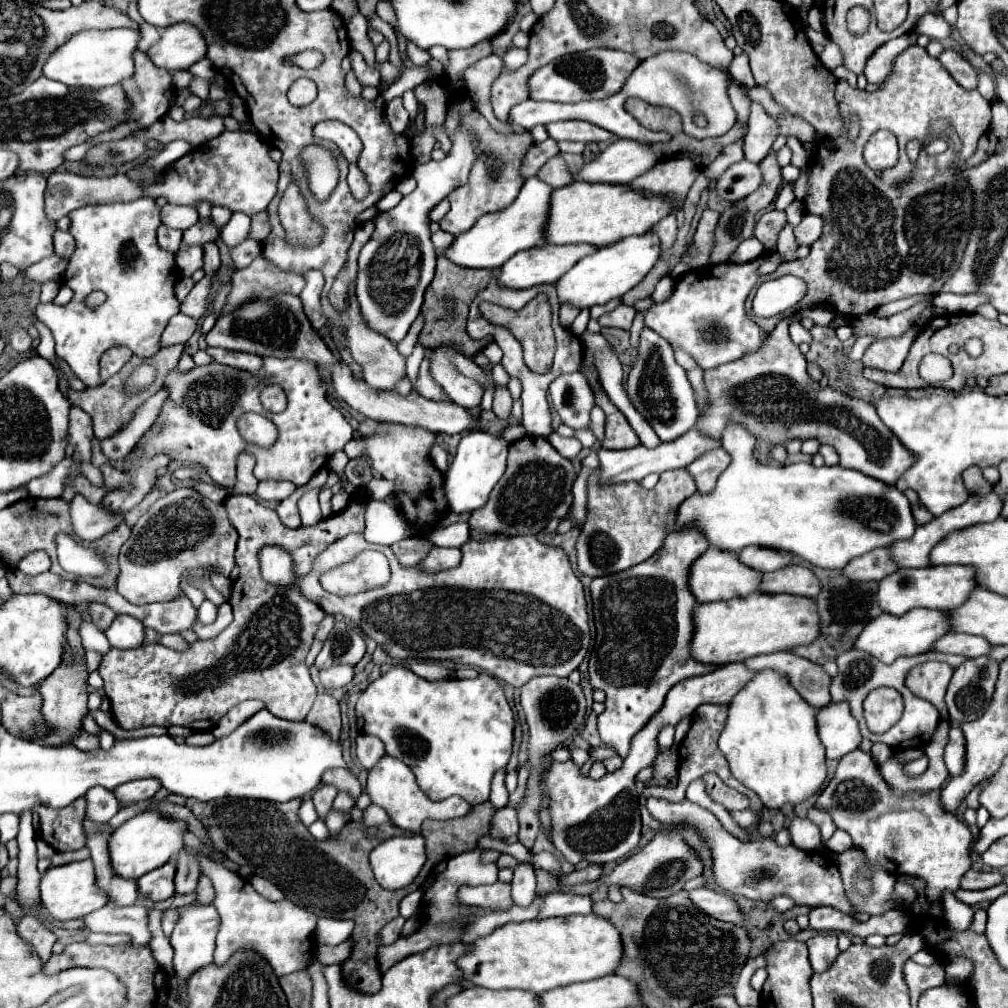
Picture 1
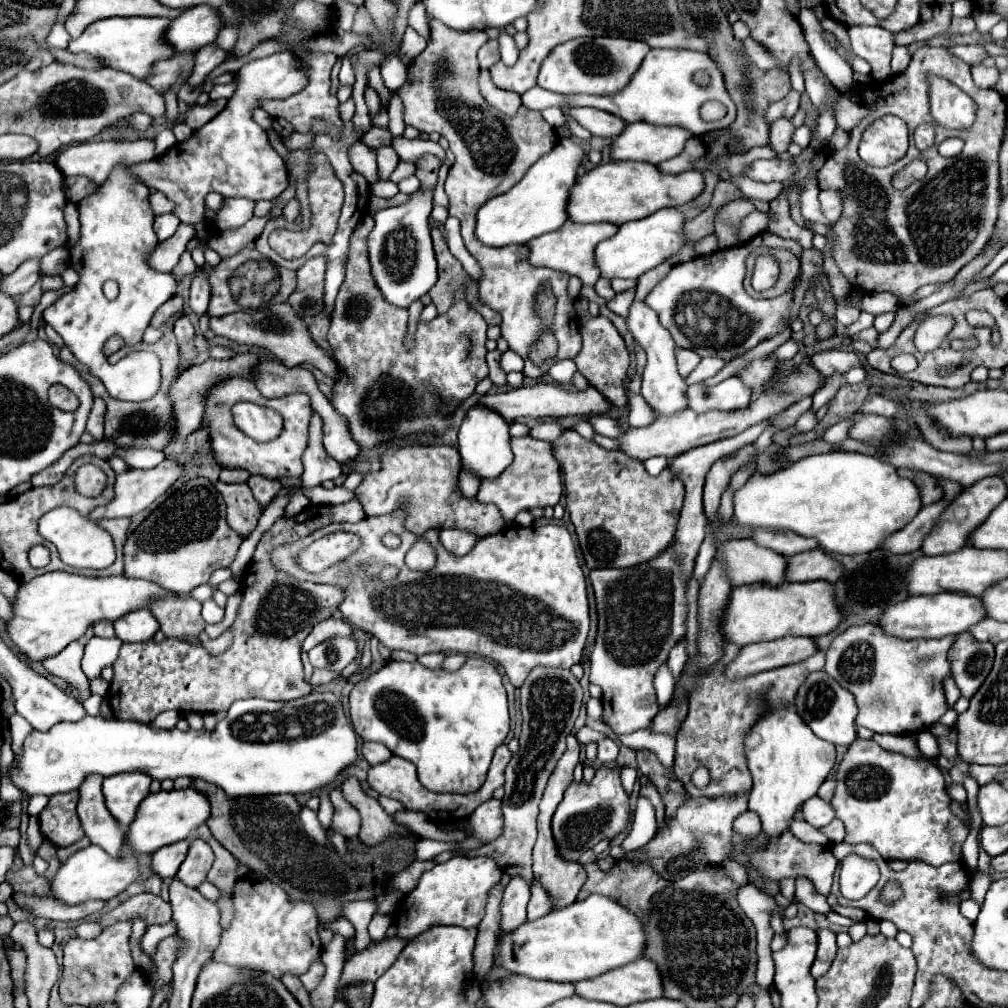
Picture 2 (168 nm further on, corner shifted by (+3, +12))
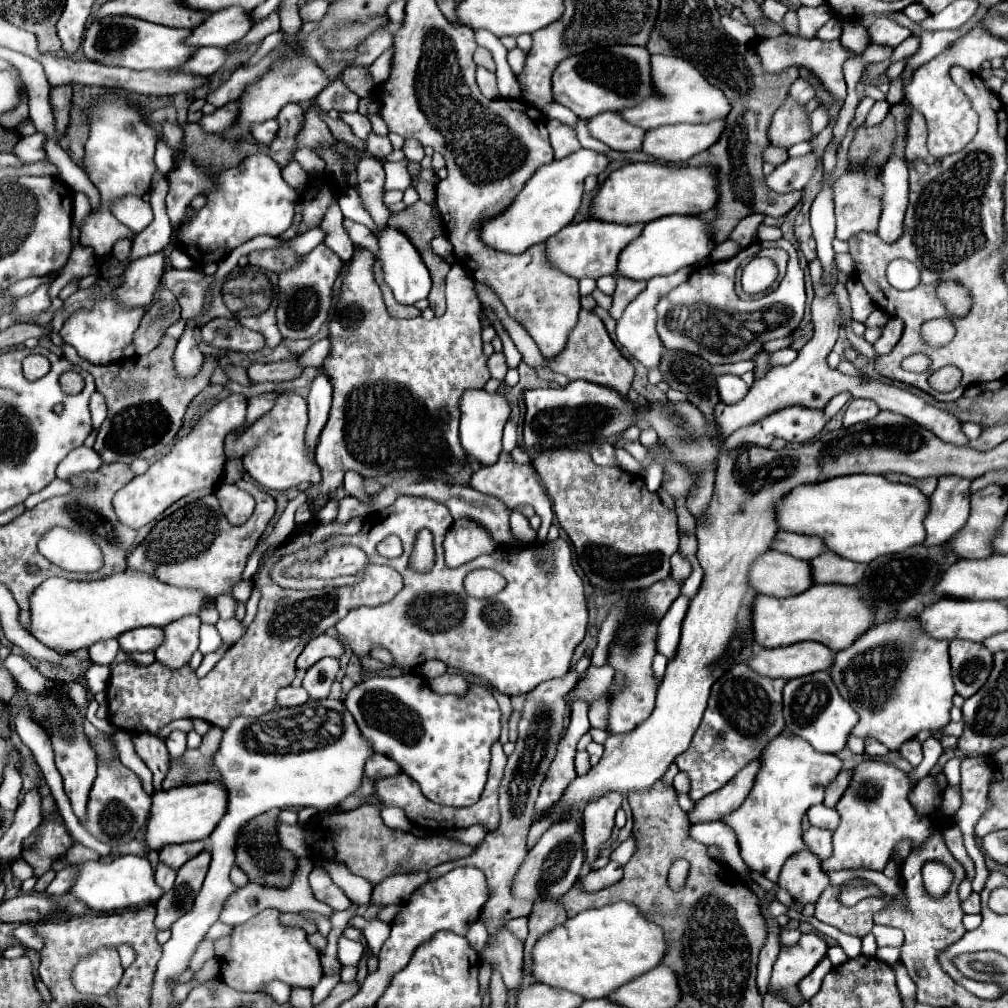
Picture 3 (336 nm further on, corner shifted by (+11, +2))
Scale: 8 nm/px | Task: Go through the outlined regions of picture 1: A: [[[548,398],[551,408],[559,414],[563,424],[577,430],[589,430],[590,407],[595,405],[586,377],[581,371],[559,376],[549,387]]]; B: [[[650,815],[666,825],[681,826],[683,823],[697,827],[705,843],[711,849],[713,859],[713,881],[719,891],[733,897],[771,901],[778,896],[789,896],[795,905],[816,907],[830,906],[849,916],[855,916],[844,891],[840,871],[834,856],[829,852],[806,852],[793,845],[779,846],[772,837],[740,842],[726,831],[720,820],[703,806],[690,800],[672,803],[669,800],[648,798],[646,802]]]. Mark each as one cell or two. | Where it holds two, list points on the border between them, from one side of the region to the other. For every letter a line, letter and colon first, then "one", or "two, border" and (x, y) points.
A: one
B: one

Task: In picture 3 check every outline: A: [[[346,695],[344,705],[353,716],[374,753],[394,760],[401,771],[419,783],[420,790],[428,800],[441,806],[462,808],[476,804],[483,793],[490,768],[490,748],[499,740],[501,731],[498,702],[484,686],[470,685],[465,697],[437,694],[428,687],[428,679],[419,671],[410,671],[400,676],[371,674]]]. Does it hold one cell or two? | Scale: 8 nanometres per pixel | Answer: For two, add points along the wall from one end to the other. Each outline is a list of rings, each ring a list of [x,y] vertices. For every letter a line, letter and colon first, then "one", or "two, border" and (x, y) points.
A: one

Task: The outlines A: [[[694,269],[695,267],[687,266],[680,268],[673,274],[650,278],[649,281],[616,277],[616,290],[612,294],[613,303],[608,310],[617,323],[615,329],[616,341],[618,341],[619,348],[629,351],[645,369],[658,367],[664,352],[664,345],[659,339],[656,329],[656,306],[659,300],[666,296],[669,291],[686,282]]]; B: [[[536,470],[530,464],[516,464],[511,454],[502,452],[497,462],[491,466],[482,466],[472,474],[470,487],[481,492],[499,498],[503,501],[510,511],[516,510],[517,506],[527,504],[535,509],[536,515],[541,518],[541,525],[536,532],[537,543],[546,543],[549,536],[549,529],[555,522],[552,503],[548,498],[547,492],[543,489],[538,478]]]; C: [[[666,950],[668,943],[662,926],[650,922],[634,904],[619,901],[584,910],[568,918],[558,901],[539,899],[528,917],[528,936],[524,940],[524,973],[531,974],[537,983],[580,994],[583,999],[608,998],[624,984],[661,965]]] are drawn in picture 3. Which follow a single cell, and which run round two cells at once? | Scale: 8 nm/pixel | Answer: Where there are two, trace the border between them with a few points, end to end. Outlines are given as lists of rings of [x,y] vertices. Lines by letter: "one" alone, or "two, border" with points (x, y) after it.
A: two, border (647, 281), (645, 287), (615, 320)
B: one
C: two, border (568, 919), (556, 925), (547, 933), (544, 933), (534, 943), (531, 951), (532, 974)

